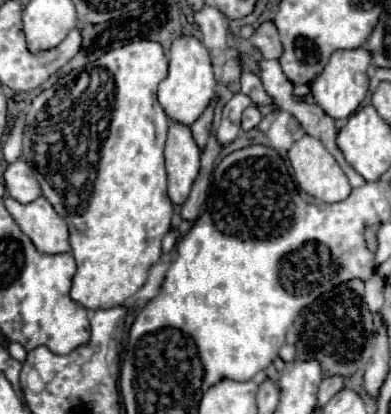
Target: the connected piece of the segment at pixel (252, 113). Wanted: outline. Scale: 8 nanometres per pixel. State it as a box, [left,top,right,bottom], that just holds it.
[241,104,261,130]

